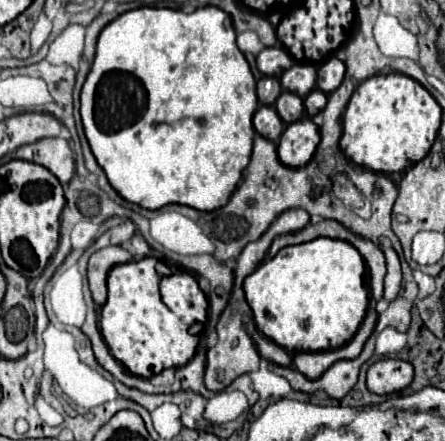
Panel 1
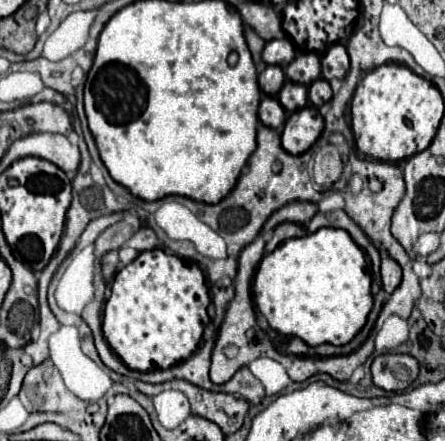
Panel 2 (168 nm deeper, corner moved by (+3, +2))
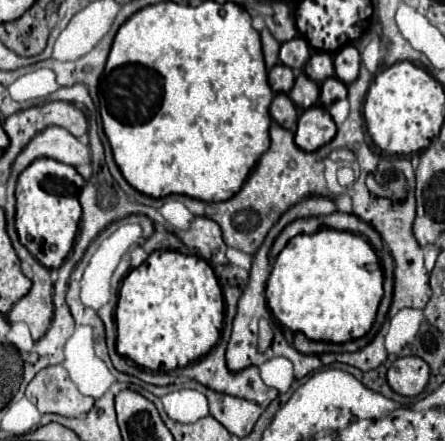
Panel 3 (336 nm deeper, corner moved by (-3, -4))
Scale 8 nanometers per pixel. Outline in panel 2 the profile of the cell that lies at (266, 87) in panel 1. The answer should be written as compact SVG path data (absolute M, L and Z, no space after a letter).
M269 65L261 75L259 75L259 85L261 85L261 91L265 95L271 95L271 97L277 97L277 93L281 91L281 85L285 83L285 73L279 65Z

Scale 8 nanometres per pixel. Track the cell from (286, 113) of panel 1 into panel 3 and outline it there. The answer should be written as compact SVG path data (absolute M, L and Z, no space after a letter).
M301 73L295 79L295 85L293 85L289 97L299 111L315 107L319 103L319 83L311 83L311 79L307 79L307 75Z

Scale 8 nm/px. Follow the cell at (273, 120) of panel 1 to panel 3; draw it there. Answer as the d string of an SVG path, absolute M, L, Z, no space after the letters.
M275 95L273 103L271 103L271 117L275 123L279 123L281 127L293 131L295 123L297 123L297 107L291 103L291 99L287 95Z

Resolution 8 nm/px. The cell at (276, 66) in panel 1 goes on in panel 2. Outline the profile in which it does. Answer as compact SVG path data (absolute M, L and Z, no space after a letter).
M273 39L263 49L263 61L267 65L285 67L289 65L289 61L293 61L295 55L297 55L297 49L289 39Z

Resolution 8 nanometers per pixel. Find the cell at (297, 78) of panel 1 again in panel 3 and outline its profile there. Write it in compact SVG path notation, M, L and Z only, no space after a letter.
M315 51L309 61L305 63L303 67L305 75L317 83L323 83L323 79L329 79L333 77L333 63L331 63L331 57L327 53L319 53Z

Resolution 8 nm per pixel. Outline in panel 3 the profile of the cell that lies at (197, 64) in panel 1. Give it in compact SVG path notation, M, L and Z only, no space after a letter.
M165 1L165 3L143 7L119 27L111 45L105 71L99 81L99 111L101 111L103 131L109 139L115 163L131 187L155 199L169 197L169 195L187 195L187 197L209 201L209 203L231 199L241 189L241 185L245 183L249 171L255 167L259 157L269 149L271 99L273 99L273 91L267 83L267 69L263 63L263 53L261 53L261 37L251 25L251 15L237 3L225 3L221 7L215 1L203 1L199 5L187 5L187 3L179 5L173 1Z

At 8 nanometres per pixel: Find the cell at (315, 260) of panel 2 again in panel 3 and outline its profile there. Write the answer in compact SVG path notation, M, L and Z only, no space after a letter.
M321 229L315 235L297 235L285 245L273 265L265 295L273 317L283 327L299 331L311 341L347 343L351 339L363 337L371 329L379 301L383 297L383 273L379 269L377 255L367 239L349 231Z

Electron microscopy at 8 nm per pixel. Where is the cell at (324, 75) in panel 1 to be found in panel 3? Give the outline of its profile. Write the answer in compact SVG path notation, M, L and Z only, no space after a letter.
M353 45L343 47L335 55L333 65L335 65L335 77L337 79L341 79L345 85L353 83L359 75L359 51Z

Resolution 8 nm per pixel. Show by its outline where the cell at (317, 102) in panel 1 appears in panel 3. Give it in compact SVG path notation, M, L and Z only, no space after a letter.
M331 77L331 79L327 79L327 81L321 83L321 95L319 95L319 99L321 99L321 103L325 107L329 107L331 103L335 103L339 99L345 99L345 97L347 97L347 85L339 83L339 79Z

